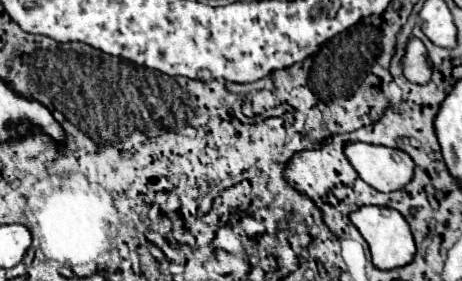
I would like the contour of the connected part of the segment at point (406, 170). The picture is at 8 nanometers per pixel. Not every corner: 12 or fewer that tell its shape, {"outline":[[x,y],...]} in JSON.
{"outline":[[356,141],[344,145],[360,179],[398,191],[414,163],[400,149]]}

